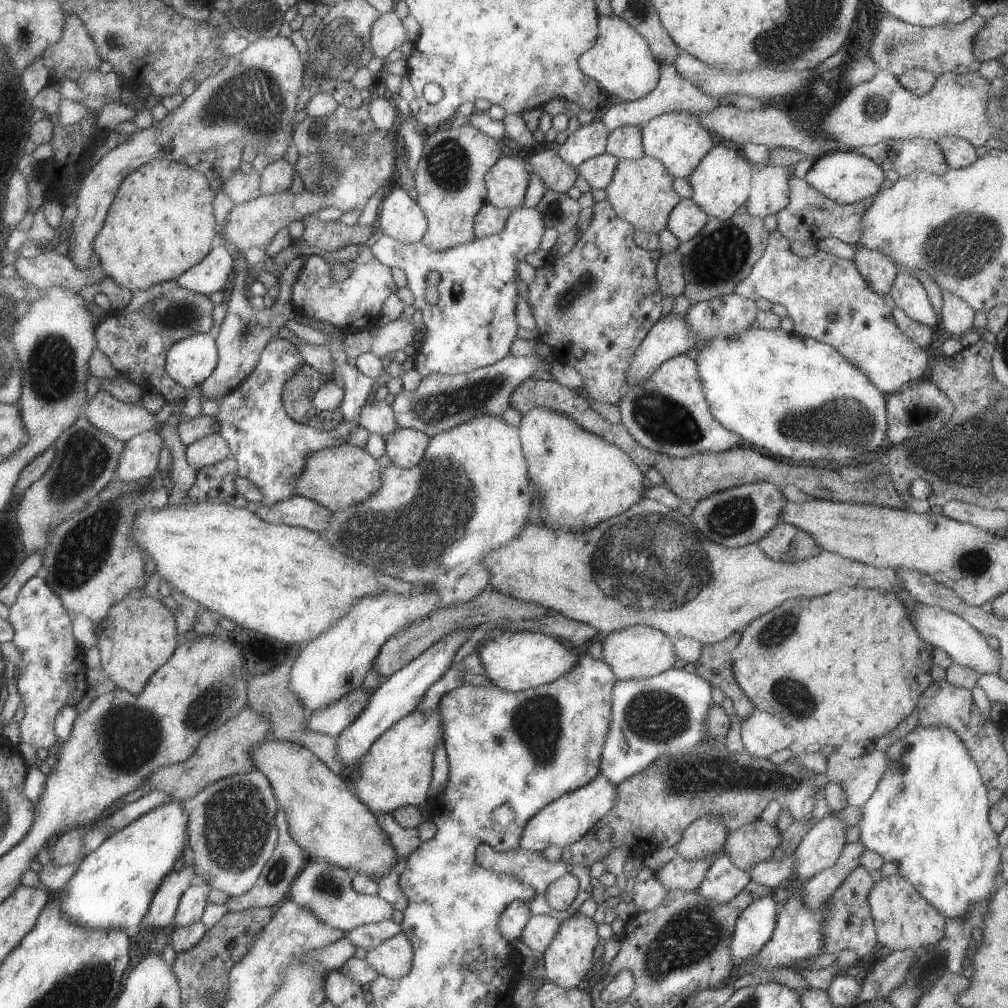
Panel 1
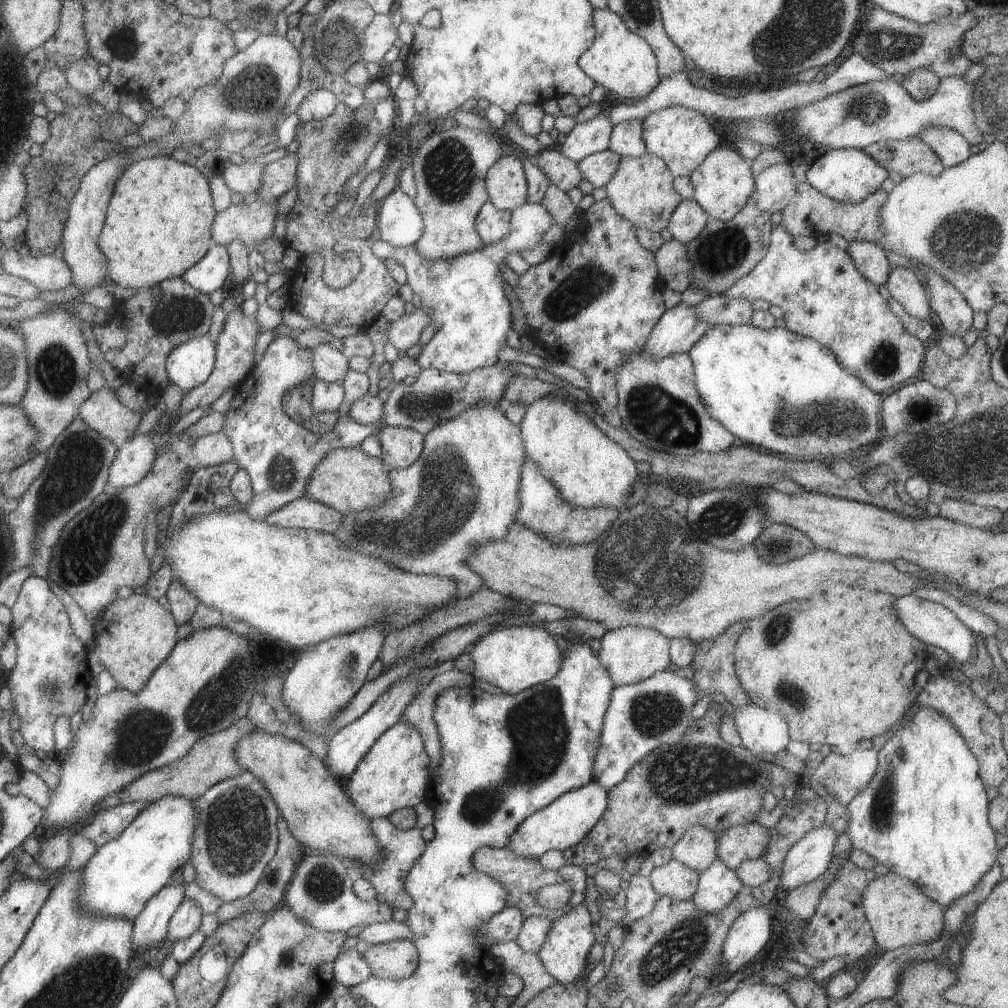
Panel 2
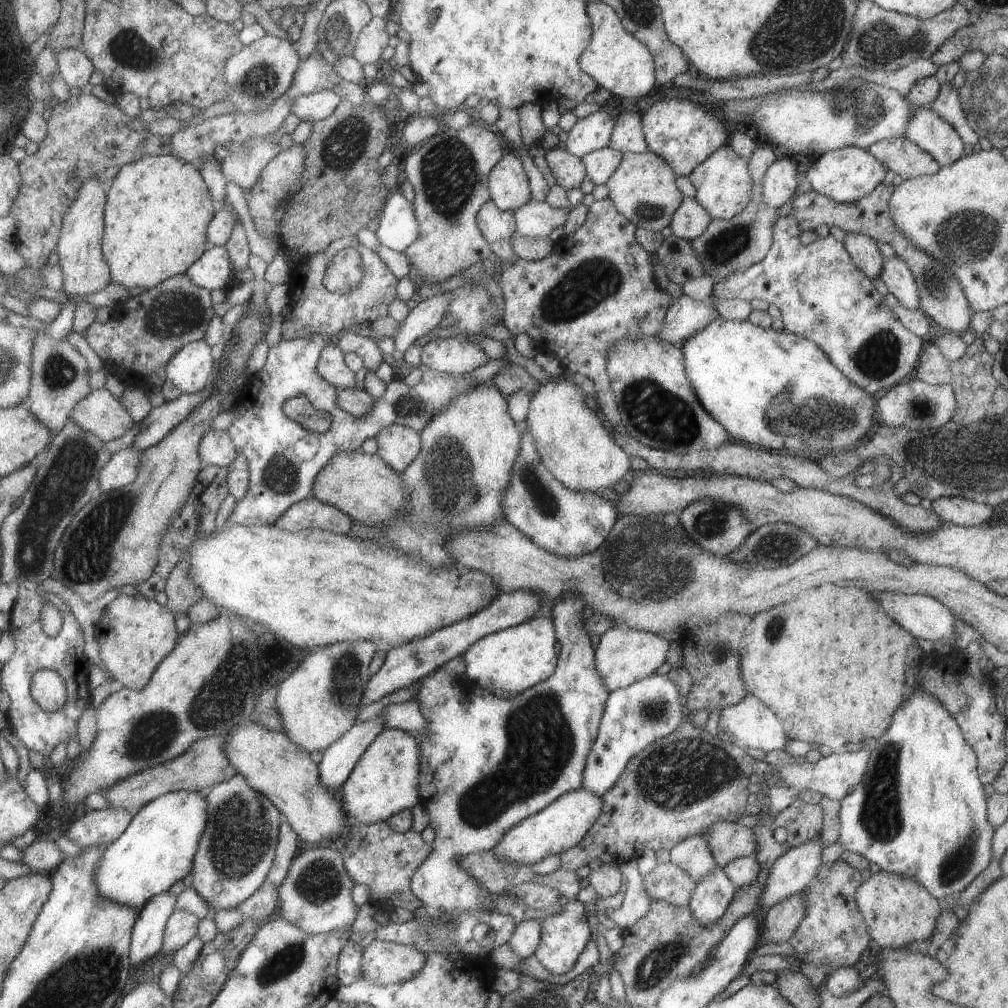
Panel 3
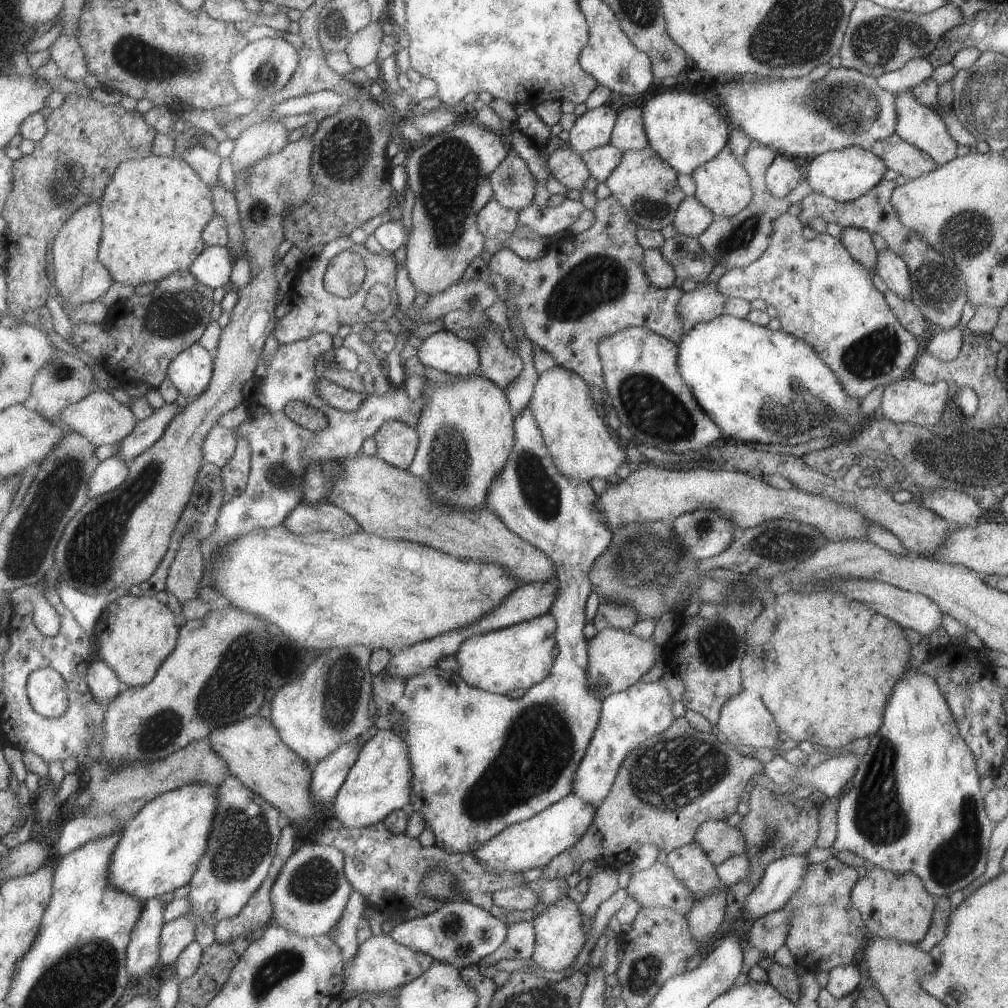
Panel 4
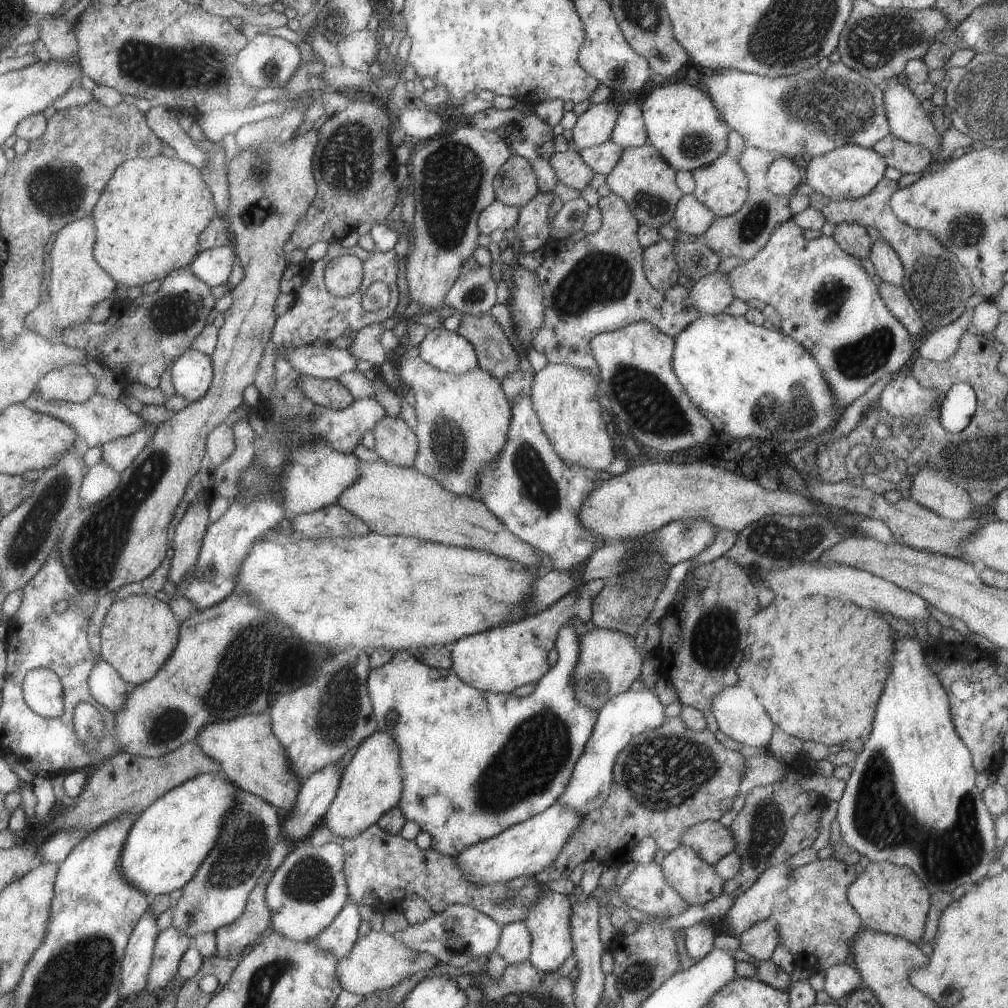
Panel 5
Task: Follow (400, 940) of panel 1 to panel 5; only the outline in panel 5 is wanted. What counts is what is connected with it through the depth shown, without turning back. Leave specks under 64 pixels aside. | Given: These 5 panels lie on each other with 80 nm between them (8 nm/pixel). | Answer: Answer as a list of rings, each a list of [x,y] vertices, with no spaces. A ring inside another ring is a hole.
[[[372,930],[369,934],[357,938],[345,958],[339,959],[336,968],[337,982],[342,990],[365,997],[367,994],[392,988],[413,974],[430,970],[438,964],[433,956],[409,950],[392,935],[381,930]]]

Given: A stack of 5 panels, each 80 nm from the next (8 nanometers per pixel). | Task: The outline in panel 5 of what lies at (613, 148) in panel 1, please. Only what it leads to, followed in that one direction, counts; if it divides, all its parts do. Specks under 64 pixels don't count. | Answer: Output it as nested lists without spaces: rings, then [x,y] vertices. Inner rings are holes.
[[[625,104],[621,108],[610,140],[613,144],[617,144],[621,150],[643,146],[648,142],[639,106]]]

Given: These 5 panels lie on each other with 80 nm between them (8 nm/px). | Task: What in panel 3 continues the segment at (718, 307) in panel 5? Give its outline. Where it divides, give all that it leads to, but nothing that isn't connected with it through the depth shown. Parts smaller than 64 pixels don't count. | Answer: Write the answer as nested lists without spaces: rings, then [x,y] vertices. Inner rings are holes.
[[[682,294],[667,309],[657,337],[681,347],[689,336],[717,317],[712,294],[701,300]]]

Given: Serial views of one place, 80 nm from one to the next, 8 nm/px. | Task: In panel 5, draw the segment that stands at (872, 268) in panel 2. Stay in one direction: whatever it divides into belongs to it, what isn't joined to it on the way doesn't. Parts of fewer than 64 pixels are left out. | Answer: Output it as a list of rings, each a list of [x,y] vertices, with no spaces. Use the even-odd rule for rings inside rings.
[[[841,222],[835,225],[832,235],[833,240],[843,252],[857,259],[869,258],[871,238],[867,235],[866,228],[855,222]]]

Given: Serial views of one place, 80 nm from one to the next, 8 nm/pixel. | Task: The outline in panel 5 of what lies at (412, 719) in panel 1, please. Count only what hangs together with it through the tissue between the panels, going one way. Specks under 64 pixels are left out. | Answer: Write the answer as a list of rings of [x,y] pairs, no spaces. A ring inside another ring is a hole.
[[[376,731],[365,738],[353,758],[344,767],[333,801],[329,804],[323,824],[341,838],[353,838],[372,826],[387,810],[397,807],[403,774],[399,768],[399,744],[386,732]]]

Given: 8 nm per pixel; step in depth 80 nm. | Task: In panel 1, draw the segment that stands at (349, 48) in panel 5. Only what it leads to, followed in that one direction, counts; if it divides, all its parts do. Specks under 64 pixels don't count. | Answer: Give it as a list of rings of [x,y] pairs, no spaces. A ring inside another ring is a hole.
[[[393,12],[380,14],[370,26],[368,45],[372,56],[385,60],[387,54],[405,41],[401,19]]]

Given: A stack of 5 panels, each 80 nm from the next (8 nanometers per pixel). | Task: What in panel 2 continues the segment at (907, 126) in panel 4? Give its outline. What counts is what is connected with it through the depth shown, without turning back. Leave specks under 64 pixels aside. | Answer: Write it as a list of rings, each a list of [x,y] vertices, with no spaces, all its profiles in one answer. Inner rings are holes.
[[[928,126],[915,134],[915,137],[931,148],[945,168],[955,166],[971,155],[969,153],[970,145],[964,136],[947,127]]]

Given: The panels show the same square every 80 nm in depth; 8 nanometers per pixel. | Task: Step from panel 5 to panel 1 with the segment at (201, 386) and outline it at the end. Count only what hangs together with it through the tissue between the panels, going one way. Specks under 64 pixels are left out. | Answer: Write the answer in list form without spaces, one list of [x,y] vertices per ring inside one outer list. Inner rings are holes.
[[[197,333],[168,348],[164,369],[173,382],[189,390],[211,374],[217,359],[214,333]]]

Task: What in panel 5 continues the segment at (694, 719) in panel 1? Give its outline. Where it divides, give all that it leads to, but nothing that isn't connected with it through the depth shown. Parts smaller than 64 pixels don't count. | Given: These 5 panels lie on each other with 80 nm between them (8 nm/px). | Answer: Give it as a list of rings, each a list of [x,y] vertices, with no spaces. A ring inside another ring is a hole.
[[[649,688],[637,691],[628,689],[622,694],[609,698],[599,708],[591,736],[583,748],[583,754],[575,762],[569,782],[567,782],[563,794],[559,794],[559,798],[555,802],[559,806],[571,808],[571,810],[583,815],[599,808],[610,792],[613,762],[615,762],[616,756],[619,756],[623,746],[630,742],[631,738],[635,738],[637,734],[659,728],[661,722],[665,720],[664,709],[665,706],[659,702],[657,694],[651,692]]]

